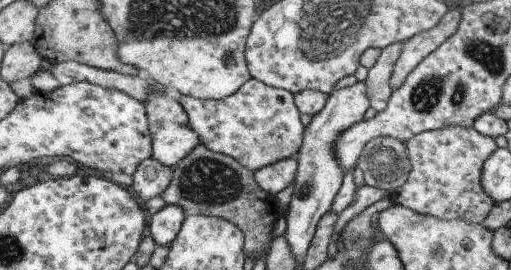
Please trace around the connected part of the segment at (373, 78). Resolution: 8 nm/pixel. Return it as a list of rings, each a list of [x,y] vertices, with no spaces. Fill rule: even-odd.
[[[403,42],[389,44],[380,50],[380,54],[372,68],[367,70],[367,76],[364,80],[367,88],[367,97],[369,107],[377,112],[381,111],[387,103],[387,98],[391,93],[390,86],[387,86],[391,76],[393,64],[397,61]]]

